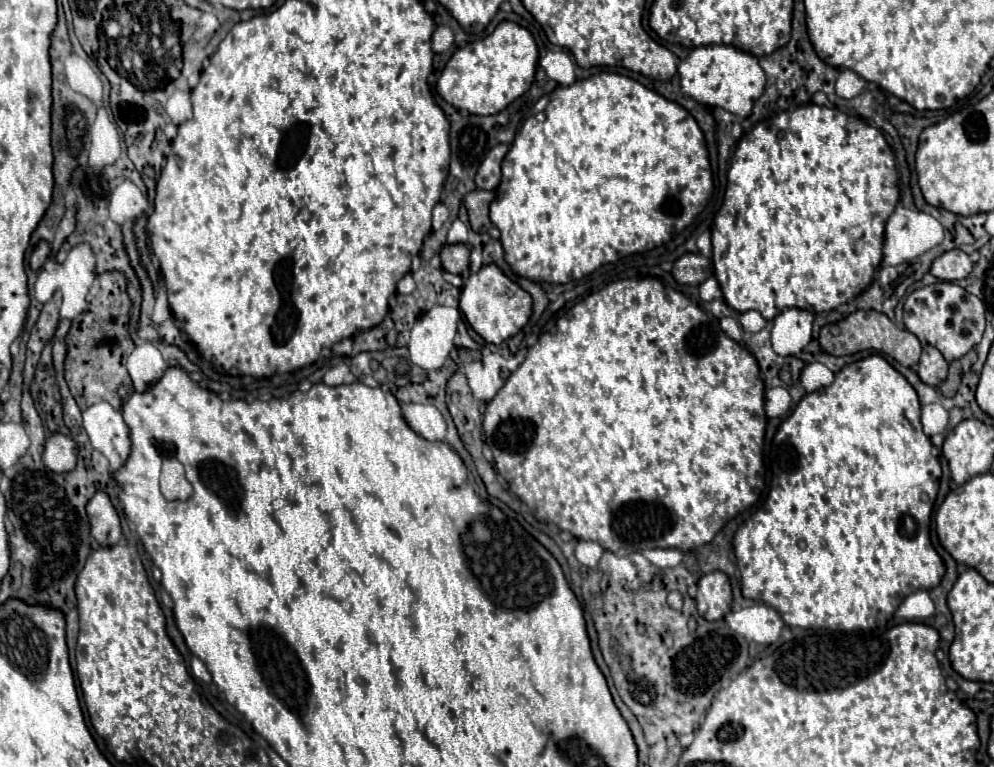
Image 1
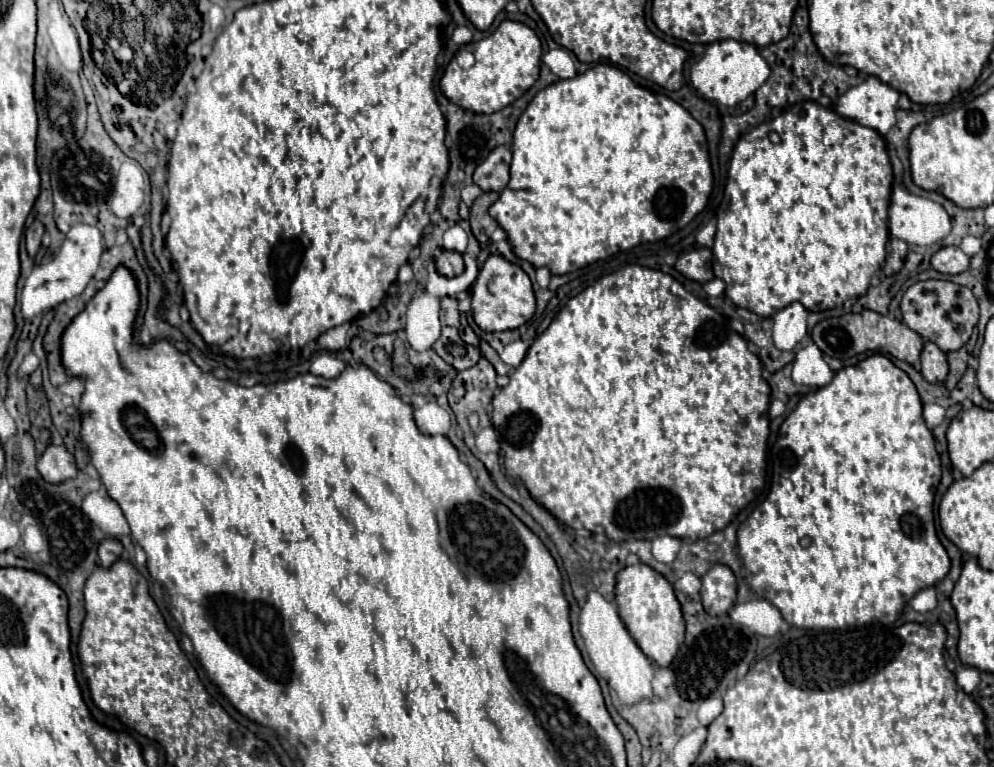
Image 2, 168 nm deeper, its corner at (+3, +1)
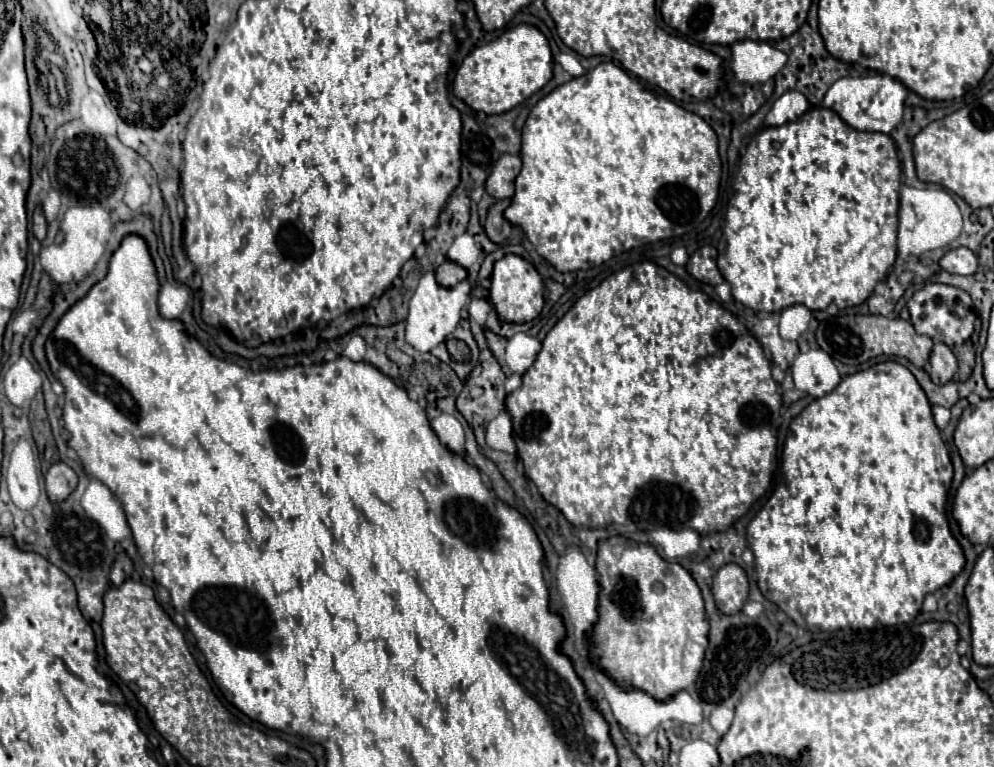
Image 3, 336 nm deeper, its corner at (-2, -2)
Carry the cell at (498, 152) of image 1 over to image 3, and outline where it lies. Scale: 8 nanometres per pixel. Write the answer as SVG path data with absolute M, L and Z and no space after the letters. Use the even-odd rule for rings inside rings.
M503 154L499 162L491 168L491 174L487 176L485 188L487 194L493 198L511 198L515 192L515 176L521 172L521 158L515 154Z

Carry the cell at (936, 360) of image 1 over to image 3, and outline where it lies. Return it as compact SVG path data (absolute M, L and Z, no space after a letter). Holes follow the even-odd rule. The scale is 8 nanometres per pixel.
M935 344L929 358L929 376L935 384L947 384L957 372L957 360L949 346Z

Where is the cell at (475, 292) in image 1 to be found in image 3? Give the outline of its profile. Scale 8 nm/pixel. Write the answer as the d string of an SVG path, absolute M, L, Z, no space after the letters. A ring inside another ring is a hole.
M505 254L501 260L495 262L491 274L491 290L489 302L493 304L501 322L507 324L525 324L535 320L543 308L543 278L537 268L515 254Z

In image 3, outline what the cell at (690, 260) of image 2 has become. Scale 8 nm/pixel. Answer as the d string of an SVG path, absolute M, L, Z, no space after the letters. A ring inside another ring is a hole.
M713 246L699 248L689 258L689 262L685 264L685 268L687 268L687 272L693 278L697 278L701 282L707 282L711 286L717 286L717 284L723 282L723 276L721 276L721 272L717 268L717 248L713 248Z

